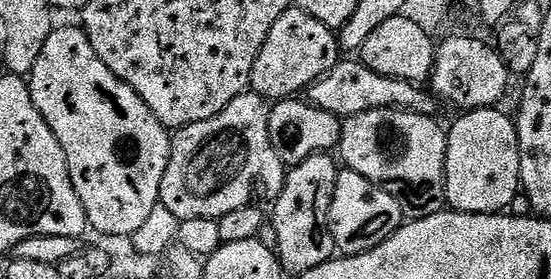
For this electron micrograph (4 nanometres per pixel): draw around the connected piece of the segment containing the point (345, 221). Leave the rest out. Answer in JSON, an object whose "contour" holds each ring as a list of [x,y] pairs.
{"contour":[[[342,169],[338,172],[336,189],[332,193],[329,222],[335,248],[343,256],[363,255],[397,233],[404,216],[396,197],[388,194],[383,187],[360,177],[360,173]]]}

